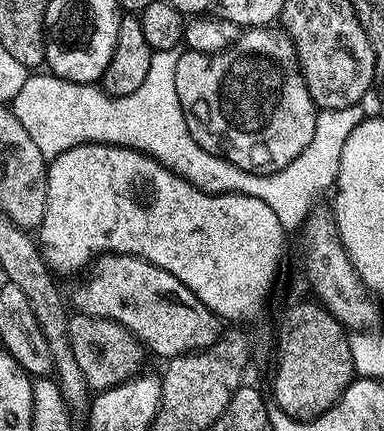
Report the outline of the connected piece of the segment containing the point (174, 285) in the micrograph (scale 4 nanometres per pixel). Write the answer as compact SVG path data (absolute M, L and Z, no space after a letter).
M103 255L96 260L92 271L93 280L86 287L79 288L73 299L77 306L74 308L86 315L98 315L122 323L152 354L154 351L155 354L162 355L162 360L168 361L191 351L202 351L221 338L223 323L219 316L207 309L207 305L203 305L203 301L199 301L199 297L195 297L195 293L191 293L191 289L183 285L183 281L179 281L179 277L167 273L167 269L134 255Z

